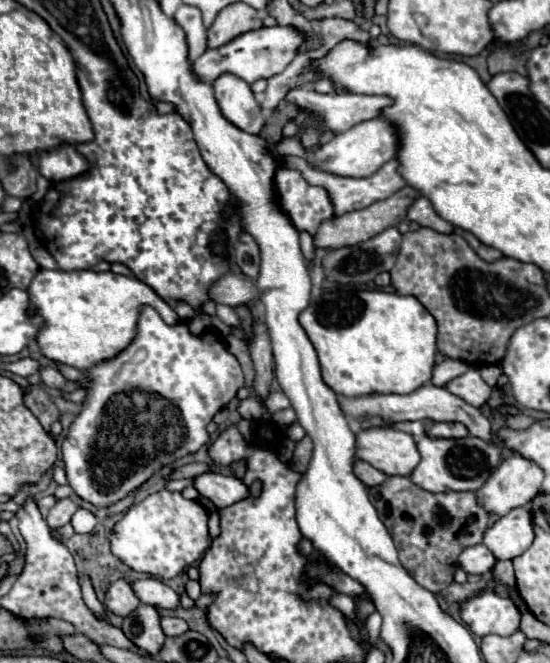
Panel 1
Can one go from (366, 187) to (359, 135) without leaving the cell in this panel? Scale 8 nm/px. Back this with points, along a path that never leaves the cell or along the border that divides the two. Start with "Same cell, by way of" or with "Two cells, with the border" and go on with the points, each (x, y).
Two cells, with the border (308, 161), (314, 168), (324, 172), (331, 172), (338, 176), (365, 178), (375, 174), (379, 167), (384, 166), (386, 162), (396, 159)

